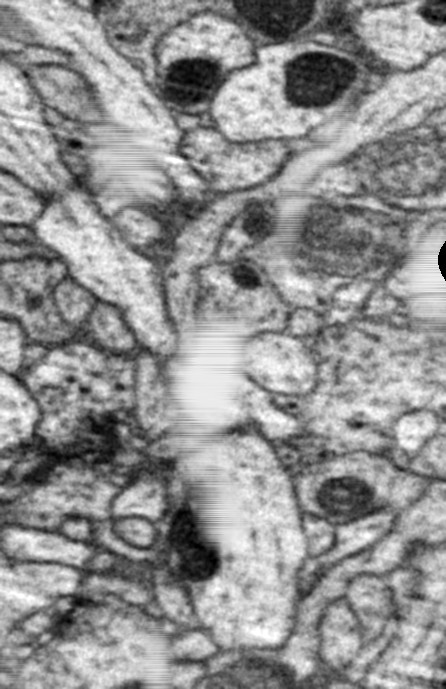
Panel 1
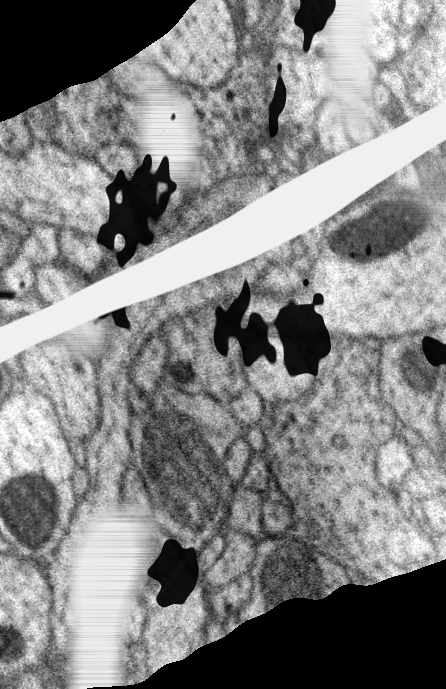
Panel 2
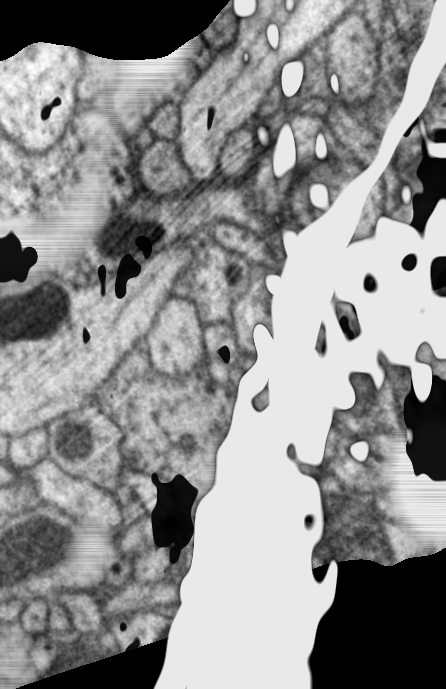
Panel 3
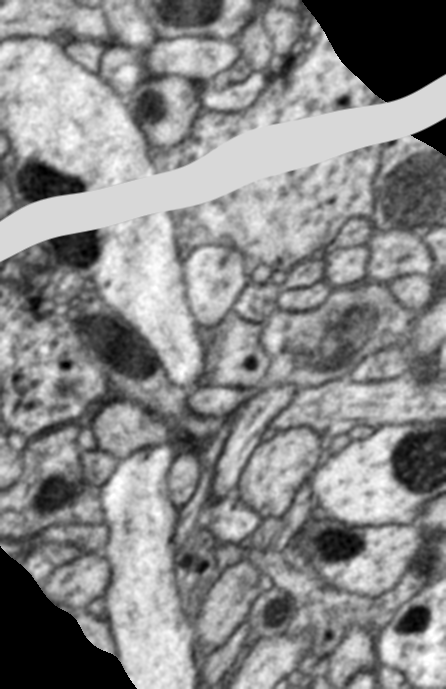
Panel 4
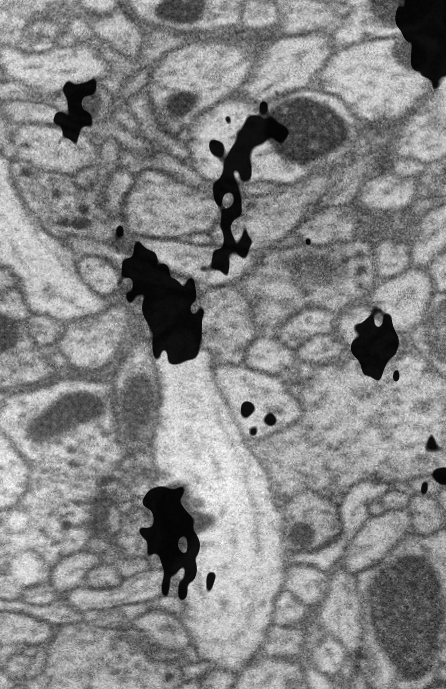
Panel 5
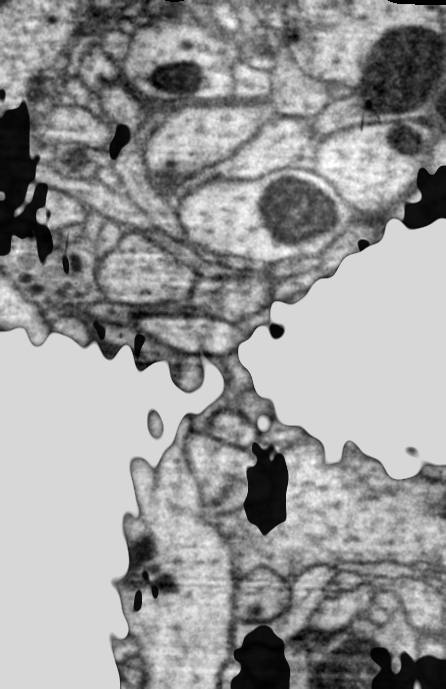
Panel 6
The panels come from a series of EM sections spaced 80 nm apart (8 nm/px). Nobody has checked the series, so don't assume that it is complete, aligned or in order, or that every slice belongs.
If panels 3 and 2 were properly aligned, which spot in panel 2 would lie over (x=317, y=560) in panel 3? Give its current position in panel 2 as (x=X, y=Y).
(x=328, y=586)

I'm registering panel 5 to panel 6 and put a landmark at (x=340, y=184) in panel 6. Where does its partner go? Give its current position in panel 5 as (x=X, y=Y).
(x=351, y=102)

